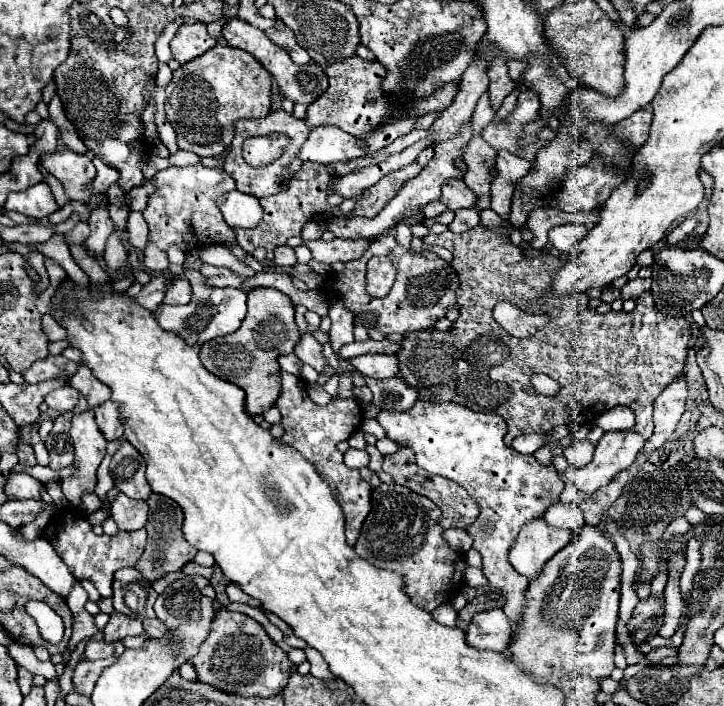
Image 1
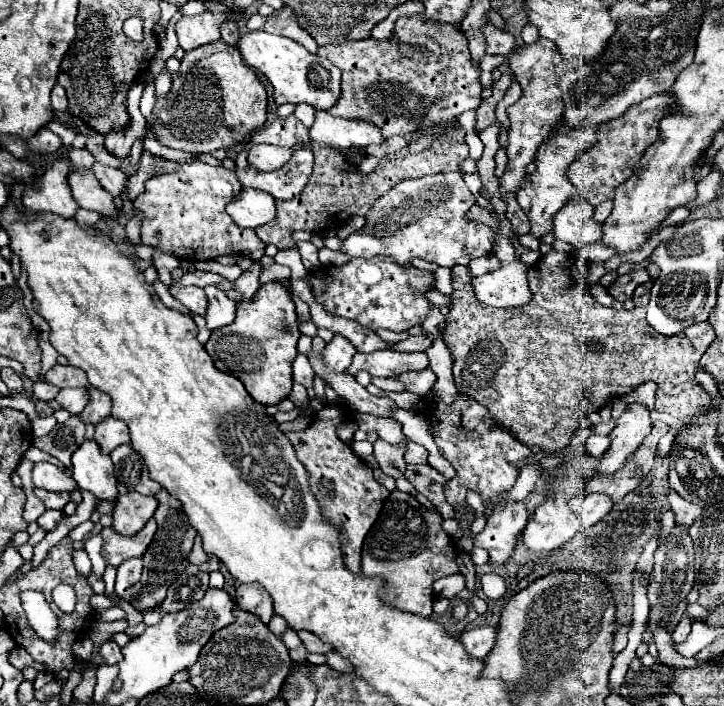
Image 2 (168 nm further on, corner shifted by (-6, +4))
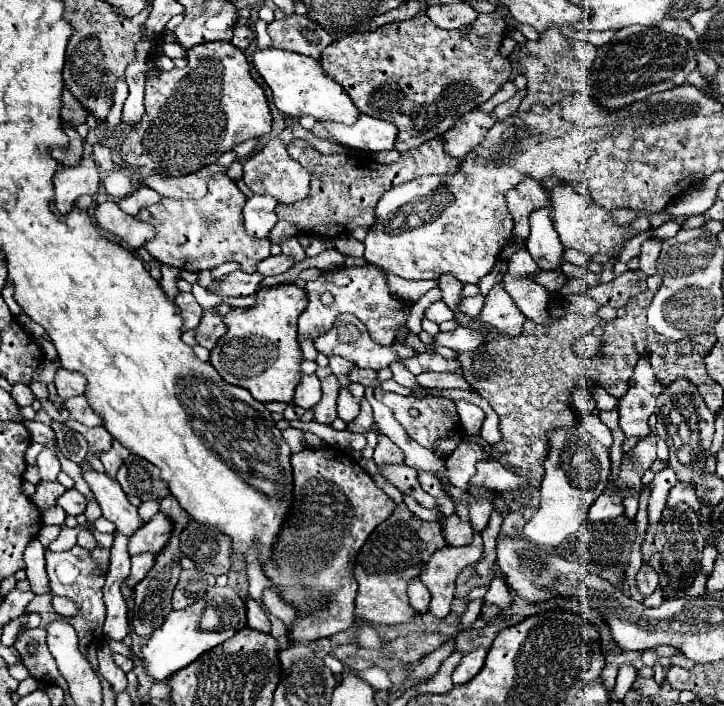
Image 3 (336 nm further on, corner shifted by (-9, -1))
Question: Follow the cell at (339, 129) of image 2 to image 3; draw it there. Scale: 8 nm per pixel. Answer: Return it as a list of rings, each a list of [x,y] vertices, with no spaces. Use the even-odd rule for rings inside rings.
[[[360,115],[360,119],[352,127],[334,123],[324,123],[324,127],[334,135],[338,143],[362,151],[394,149],[394,141],[398,135],[398,127],[394,123],[374,119],[370,115]]]

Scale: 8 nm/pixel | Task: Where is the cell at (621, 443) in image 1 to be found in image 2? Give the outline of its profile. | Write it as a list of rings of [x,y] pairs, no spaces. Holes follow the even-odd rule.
[[[629,404],[629,408],[617,420],[617,426],[609,432],[611,446],[603,452],[597,474],[615,474],[641,446],[645,436],[651,434],[649,410],[643,404]]]

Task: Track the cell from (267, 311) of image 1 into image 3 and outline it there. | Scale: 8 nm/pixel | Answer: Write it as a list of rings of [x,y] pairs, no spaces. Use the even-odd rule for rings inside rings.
[[[294,283],[260,289],[254,307],[230,309],[222,317],[228,331],[210,351],[210,363],[226,383],[244,387],[256,401],[290,403],[302,377],[300,363],[304,357],[296,339],[296,321],[306,305],[306,291]]]

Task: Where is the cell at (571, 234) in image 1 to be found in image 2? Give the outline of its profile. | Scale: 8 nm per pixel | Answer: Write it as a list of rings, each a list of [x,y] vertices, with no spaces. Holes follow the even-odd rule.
[[[571,198],[553,216],[553,236],[573,246],[599,242],[601,224],[593,220],[593,206],[587,206],[587,202],[575,202],[575,198]]]

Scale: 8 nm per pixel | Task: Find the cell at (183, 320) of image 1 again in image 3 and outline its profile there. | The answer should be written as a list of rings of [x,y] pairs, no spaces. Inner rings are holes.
[[[280,253],[280,255],[276,255],[276,257],[268,257],[268,259],[264,259],[260,265],[258,265],[258,273],[260,275],[264,275],[264,277],[270,277],[270,275],[280,275],[280,273],[284,273],[284,271],[288,271],[290,267],[294,267],[294,259],[290,257],[290,255],[284,255],[284,253]]]

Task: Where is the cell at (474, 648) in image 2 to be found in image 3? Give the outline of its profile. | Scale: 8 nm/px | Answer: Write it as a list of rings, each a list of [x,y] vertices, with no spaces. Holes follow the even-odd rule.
[[[480,647],[480,649],[476,649],[476,651],[464,655],[462,661],[460,661],[460,665],[458,665],[458,667],[454,669],[454,673],[452,673],[452,683],[454,683],[454,685],[464,685],[464,683],[468,683],[472,677],[476,677],[478,671],[484,667],[486,653],[488,653],[488,651]]]

